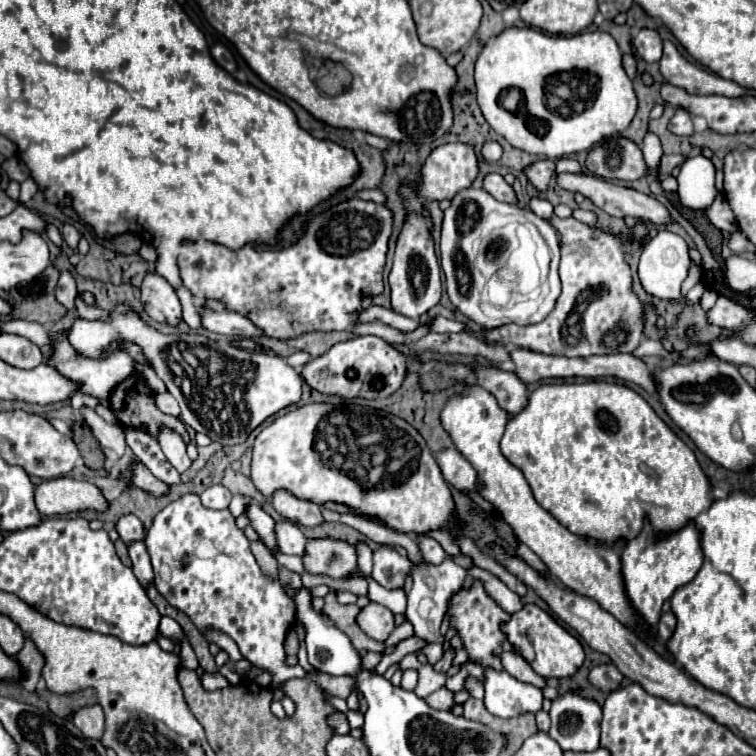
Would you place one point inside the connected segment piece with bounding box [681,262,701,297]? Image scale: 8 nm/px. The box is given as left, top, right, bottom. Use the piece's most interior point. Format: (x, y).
(693, 278)

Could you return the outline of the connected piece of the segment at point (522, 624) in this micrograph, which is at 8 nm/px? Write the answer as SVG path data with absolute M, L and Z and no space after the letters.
M523 605L523 609L513 613L511 621L503 625L503 631L509 635L509 641L517 647L517 651L529 661L533 671L545 679L571 677L585 661L585 651L579 639L575 639L567 629L563 629L549 613L545 613L537 605Z

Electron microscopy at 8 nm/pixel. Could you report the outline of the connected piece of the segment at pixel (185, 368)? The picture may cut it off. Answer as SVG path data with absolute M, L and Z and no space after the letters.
M125 305L111 311L111 317L111 323L83 321L77 317L69 331L71 345L81 355L95 359L105 357L105 347L109 347L111 341L121 345L123 339L129 339L141 345L155 373L167 383L169 393L179 401L181 421L197 433L209 435L223 447L245 443L249 431L257 429L265 419L301 401L303 381L283 357L235 349L203 335L159 333L157 329L145 325Z

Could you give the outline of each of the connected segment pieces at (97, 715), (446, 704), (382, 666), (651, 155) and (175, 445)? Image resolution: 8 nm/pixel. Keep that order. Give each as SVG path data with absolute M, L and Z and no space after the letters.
M95 703L95 705L89 705L89 707L83 707L79 709L75 715L73 715L73 723L75 727L85 735L85 737L91 737L91 739L99 739L101 733L103 733L103 709Z
M445 689L445 699L427 699L427 705L433 709L453 709L455 703L455 693Z
M413 635L413 637L407 637L407 639L403 639L403 641L399 641L399 643L395 645L393 653L383 655L381 663L373 669L373 673L375 673L375 675L383 675L391 665L399 663L407 653L415 653L415 651L419 651L423 645L425 645L425 641L419 639L419 637L415 637L415 635Z
M647 133L645 141L643 141L643 156L649 169L648 174L655 178L658 178L658 167L662 155L663 151L661 151L659 139L653 133Z
M163 429L163 431L159 433L159 445L161 445L167 461L169 461L179 473L185 473L185 471L191 467L193 461L187 457L185 443L183 443L183 439L181 439L175 431Z

